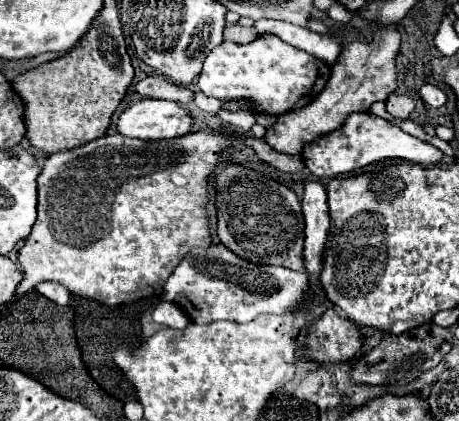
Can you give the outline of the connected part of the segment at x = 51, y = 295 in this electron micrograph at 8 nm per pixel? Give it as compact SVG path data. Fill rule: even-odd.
M42 281L34 289L40 295L44 295L46 299L50 299L50 301L54 301L58 305L68 305L68 301L72 297L72 293L62 283L58 283L58 281Z

